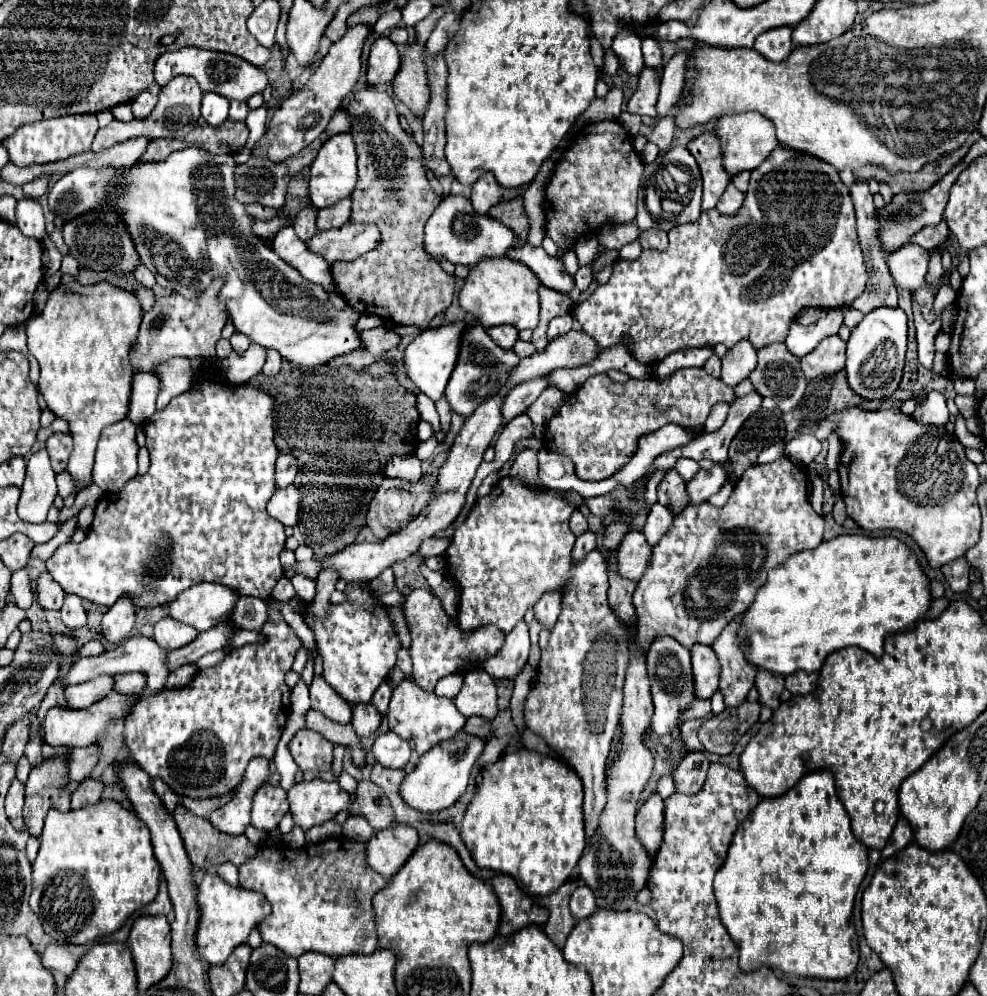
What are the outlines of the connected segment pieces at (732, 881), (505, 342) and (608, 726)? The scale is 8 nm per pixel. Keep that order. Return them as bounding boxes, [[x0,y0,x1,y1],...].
[[714,770,868,980],[488,324,518,348],[446,478,628,842]]

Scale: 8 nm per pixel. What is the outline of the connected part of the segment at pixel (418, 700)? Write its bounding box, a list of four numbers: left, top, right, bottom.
[386,678,466,754]

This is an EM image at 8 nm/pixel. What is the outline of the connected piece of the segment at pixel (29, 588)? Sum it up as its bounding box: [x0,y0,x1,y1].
[10,568,36,610]

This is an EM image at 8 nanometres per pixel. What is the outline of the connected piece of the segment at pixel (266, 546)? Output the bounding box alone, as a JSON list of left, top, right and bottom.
[46,376,284,608]

